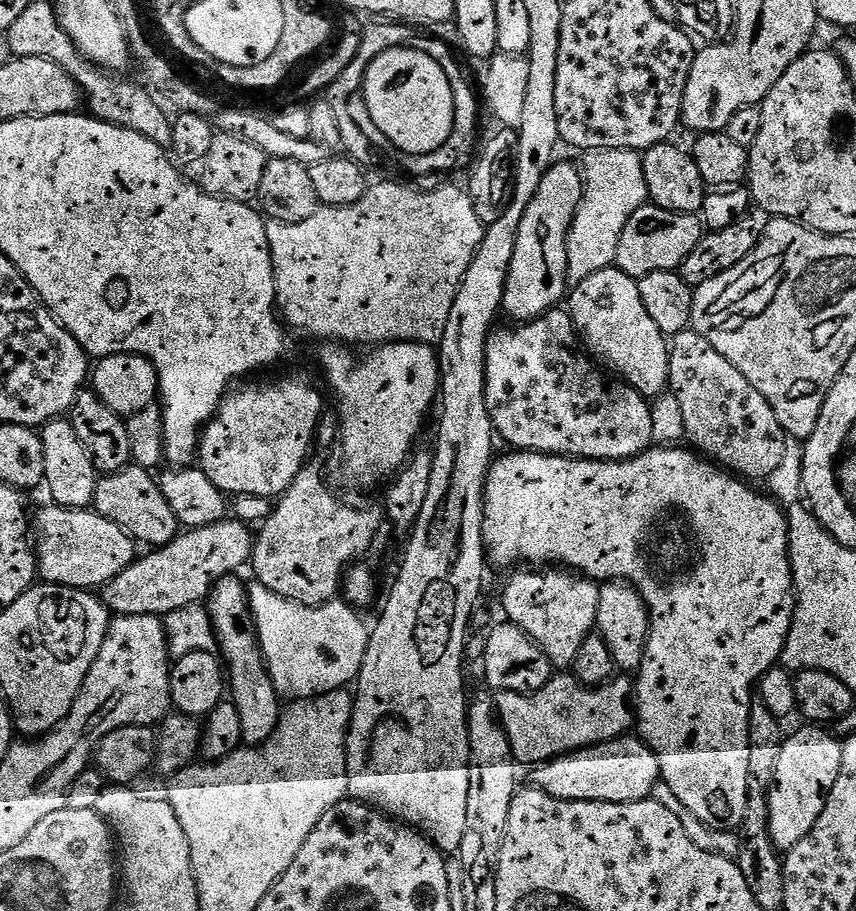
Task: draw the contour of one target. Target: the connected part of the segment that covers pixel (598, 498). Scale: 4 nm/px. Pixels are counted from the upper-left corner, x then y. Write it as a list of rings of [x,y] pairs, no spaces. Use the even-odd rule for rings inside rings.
[[[653,446],[653,447],[651,447],[651,448],[649,448],[649,449],[648,449],[648,451],[646,451],[646,452],[644,452],[644,453],[642,453],[642,455],[641,455],[641,456],[633,456],[633,457],[632,457],[632,459],[631,459],[631,460],[614,460],[614,461],[610,461],[610,460],[582,460],[582,459],[579,459],[579,458],[573,458],[573,457],[570,457],[570,456],[549,456],[549,455],[548,455],[548,453],[546,453],[546,452],[534,452],[534,451],[531,451],[531,450],[516,450],[516,451],[513,451],[513,452],[512,452],[512,453],[511,453],[511,454],[512,454],[512,455],[513,455],[513,456],[504,456],[504,457],[502,457],[502,458],[501,458],[501,460],[500,460],[500,457],[499,457],[499,459],[497,459],[497,460],[496,460],[496,461],[495,461],[495,463],[493,463],[493,465],[492,465],[492,467],[491,467],[491,468],[489,468],[489,470],[488,470],[488,480],[487,480],[487,482],[485,482],[485,483],[484,483],[484,543],[485,543],[485,545],[486,545],[486,556],[487,556],[487,559],[488,559],[488,560],[489,560],[489,561],[491,561],[491,563],[492,563],[492,560],[493,560],[493,562],[494,562],[494,563],[496,563],[496,564],[497,564],[497,566],[498,566],[498,567],[500,567],[500,568],[508,568],[508,567],[509,567],[509,568],[508,568],[508,569],[511,569],[511,568],[512,568],[512,567],[513,567],[513,566],[516,566],[516,565],[512,565],[512,566],[511,566],[511,564],[516,564],[516,563],[518,563],[518,562],[519,562],[519,560],[520,560],[520,559],[524,559],[524,560],[533,560],[533,562],[534,562],[534,563],[536,563],[536,564],[533,564],[533,565],[536,565],[536,566],[544,566],[544,565],[547,565],[547,564],[544,564],[544,563],[546,563],[546,562],[547,562],[547,560],[557,560],[557,562],[558,562],[558,563],[560,563],[560,564],[557,564],[557,565],[560,565],[560,566],[563,566],[563,567],[564,567],[564,568],[565,568],[565,569],[568,569],[568,570],[571,570],[571,571],[573,571],[573,572],[575,572],[575,573],[577,573],[577,574],[579,574],[579,575],[581,575],[581,576],[586,576],[586,577],[588,577],[588,579],[590,579],[590,580],[594,580],[594,581],[597,581],[597,582],[623,582],[623,583],[625,583],[625,584],[627,584],[627,585],[629,585],[629,586],[631,586],[631,587],[633,587],[633,588],[635,588],[635,590],[636,590],[636,592],[637,592],[637,593],[638,593],[638,594],[639,594],[639,595],[640,595],[640,597],[641,597],[641,598],[642,598],[642,599],[643,599],[643,600],[644,600],[644,604],[645,604],[645,606],[647,606],[647,608],[648,608],[648,623],[649,623],[649,626],[648,626],[648,647],[647,647],[647,648],[645,648],[645,649],[644,649],[644,661],[642,661],[642,663],[640,663],[640,666],[639,666],[639,669],[638,669],[638,675],[640,675],[640,677],[638,677],[638,678],[637,678],[637,677],[635,677],[635,680],[634,680],[634,720],[635,720],[635,723],[636,723],[636,720],[637,720],[637,722],[638,722],[638,723],[640,723],[640,732],[641,732],[641,733],[640,733],[640,732],[639,732],[639,735],[640,735],[640,736],[641,736],[641,737],[642,737],[642,739],[643,739],[643,741],[644,741],[644,743],[645,743],[645,744],[647,744],[647,745],[648,745],[648,747],[649,747],[649,748],[651,748],[651,749],[652,749],[652,752],[653,752],[653,753],[654,753],[654,754],[655,754],[655,756],[656,756],[656,757],[657,757],[657,758],[658,758],[658,762],[659,762],[659,763],[660,763],[660,775],[661,775],[661,777],[662,777],[662,780],[663,780],[663,783],[665,783],[665,784],[668,784],[668,785],[669,785],[669,786],[670,786],[670,790],[674,790],[674,794],[678,794],[678,802],[682,802],[682,806],[686,806],[686,810],[691,810],[691,811],[692,811],[692,812],[693,812],[693,813],[694,813],[694,814],[695,814],[695,816],[697,816],[697,817],[698,817],[698,818],[702,818],[702,822],[706,822],[706,826],[710,826],[710,827],[711,827],[711,828],[713,828],[713,829],[714,829],[714,830],[722,830],[722,831],[723,831],[723,832],[731,832],[731,831],[733,831],[733,830],[736,830],[736,829],[739,829],[739,826],[740,826],[740,824],[741,824],[741,822],[743,822],[743,820],[744,820],[744,819],[745,819],[745,818],[746,818],[746,806],[747,806],[747,805],[748,805],[748,775],[749,775],[749,774],[750,774],[750,738],[749,738],[749,737],[748,737],[748,727],[749,727],[749,726],[750,726],[750,714],[751,714],[751,713],[752,713],[752,706],[753,706],[753,703],[754,703],[754,689],[755,689],[755,688],[756,688],[756,687],[757,687],[757,685],[759,685],[759,682],[760,682],[760,680],[761,680],[761,678],[762,678],[762,677],[764,677],[764,676],[765,676],[765,675],[766,675],[766,673],[767,673],[767,672],[769,672],[769,670],[771,670],[771,669],[772,669],[772,668],[775,668],[775,667],[777,667],[777,664],[778,664],[778,661],[779,661],[779,660],[780,660],[780,659],[781,659],[781,657],[783,657],[783,654],[784,654],[784,643],[785,643],[785,642],[787,642],[787,641],[788,641],[788,635],[789,635],[789,634],[790,634],[790,630],[791,630],[791,629],[792,629],[792,622],[793,622],[793,620],[795,620],[795,619],[796,619],[796,609],[797,609],[797,607],[798,607],[798,597],[797,597],[797,594],[796,594],[796,590],[795,590],[795,587],[794,587],[794,585],[793,585],[793,583],[792,583],[792,561],[791,561],[791,559],[790,559],[790,520],[789,520],[789,517],[787,517],[787,518],[786,518],[786,517],[784,517],[784,512],[785,512],[785,509],[784,509],[784,508],[783,508],[783,507],[781,507],[781,505],[780,505],[780,504],[779,504],[779,503],[777,503],[777,501],[776,501],[776,500],[775,500],[775,499],[773,499],[773,497],[772,497],[772,496],[771,496],[771,495],[768,495],[768,494],[765,494],[765,496],[763,496],[763,494],[762,494],[762,493],[760,493],[760,492],[755,492],[755,490],[754,490],[754,489],[752,489],[752,488],[747,488],[747,486],[748,486],[748,487],[752,487],[752,486],[749,486],[749,485],[748,485],[748,484],[747,484],[747,483],[745,483],[745,481],[744,481],[744,480],[743,480],[743,479],[740,479],[740,478],[737,478],[737,477],[736,477],[736,476],[735,476],[735,475],[732,475],[732,474],[729,474],[729,473],[728,473],[728,472],[727,472],[727,471],[724,471],[724,470],[721,470],[721,469],[720,469],[720,468],[719,468],[719,467],[717,467],[717,465],[716,465],[716,464],[715,464],[715,463],[712,463],[712,462],[709,462],[709,461],[708,461],[708,460],[707,460],[707,459],[705,459],[705,457],[704,457],[704,456],[703,456],[703,455],[700,455],[700,454],[697,454],[697,453],[696,453],[696,452],[695,452],[695,451],[692,451],[692,450],[689,450],[689,449],[688,449],[688,448],[687,448],[687,447],[684,447],[684,446]]]

